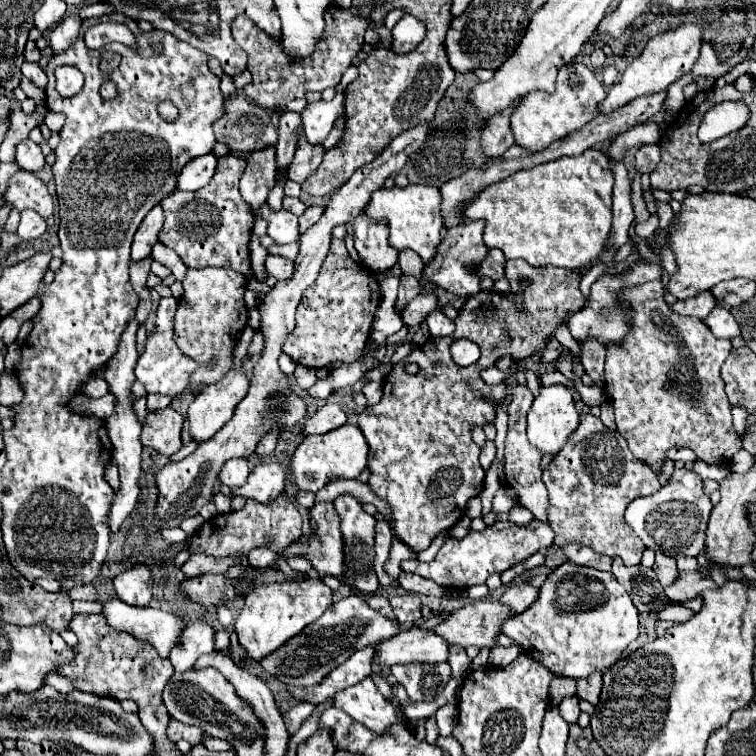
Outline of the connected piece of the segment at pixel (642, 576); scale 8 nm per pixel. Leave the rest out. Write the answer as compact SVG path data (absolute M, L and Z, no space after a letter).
M613 557L613 575L627 589L633 605L641 613L651 613L665 607L667 597L663 595L659 581L655 581L653 569L647 569L641 563L627 567L619 557Z

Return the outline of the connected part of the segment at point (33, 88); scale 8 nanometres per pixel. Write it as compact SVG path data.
M23 77L23 79L21 79L21 89L23 89L23 91L27 93L27 97L29 97L29 99L33 99L37 105L45 105L45 99L47 99L45 91L43 91L41 87L37 87L35 83L27 81L27 77Z

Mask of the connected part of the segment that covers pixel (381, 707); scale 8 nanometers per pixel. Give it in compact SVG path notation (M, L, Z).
M371 677L337 693L333 705L337 709L343 709L355 721L367 725L375 733L383 733L393 723L399 723L393 705L377 691Z

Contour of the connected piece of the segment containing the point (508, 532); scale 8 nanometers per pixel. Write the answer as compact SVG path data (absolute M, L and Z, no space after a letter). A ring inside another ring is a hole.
M535 519L535 521L531 521L531 525L523 525L523 527L519 527L511 521L503 521L497 525L489 525L481 533L469 531L463 539L451 537L445 541L439 555L433 561L429 561L429 563L421 563L417 559L403 561L401 569L407 573L417 573L425 579L433 579L437 585L441 585L445 589L465 591L473 585L485 583L489 575L503 573L505 569L511 569L513 565L535 555L537 551L547 551L553 545L553 537L555 537L553 529L539 519ZM497 525L501 525L501 529Z

